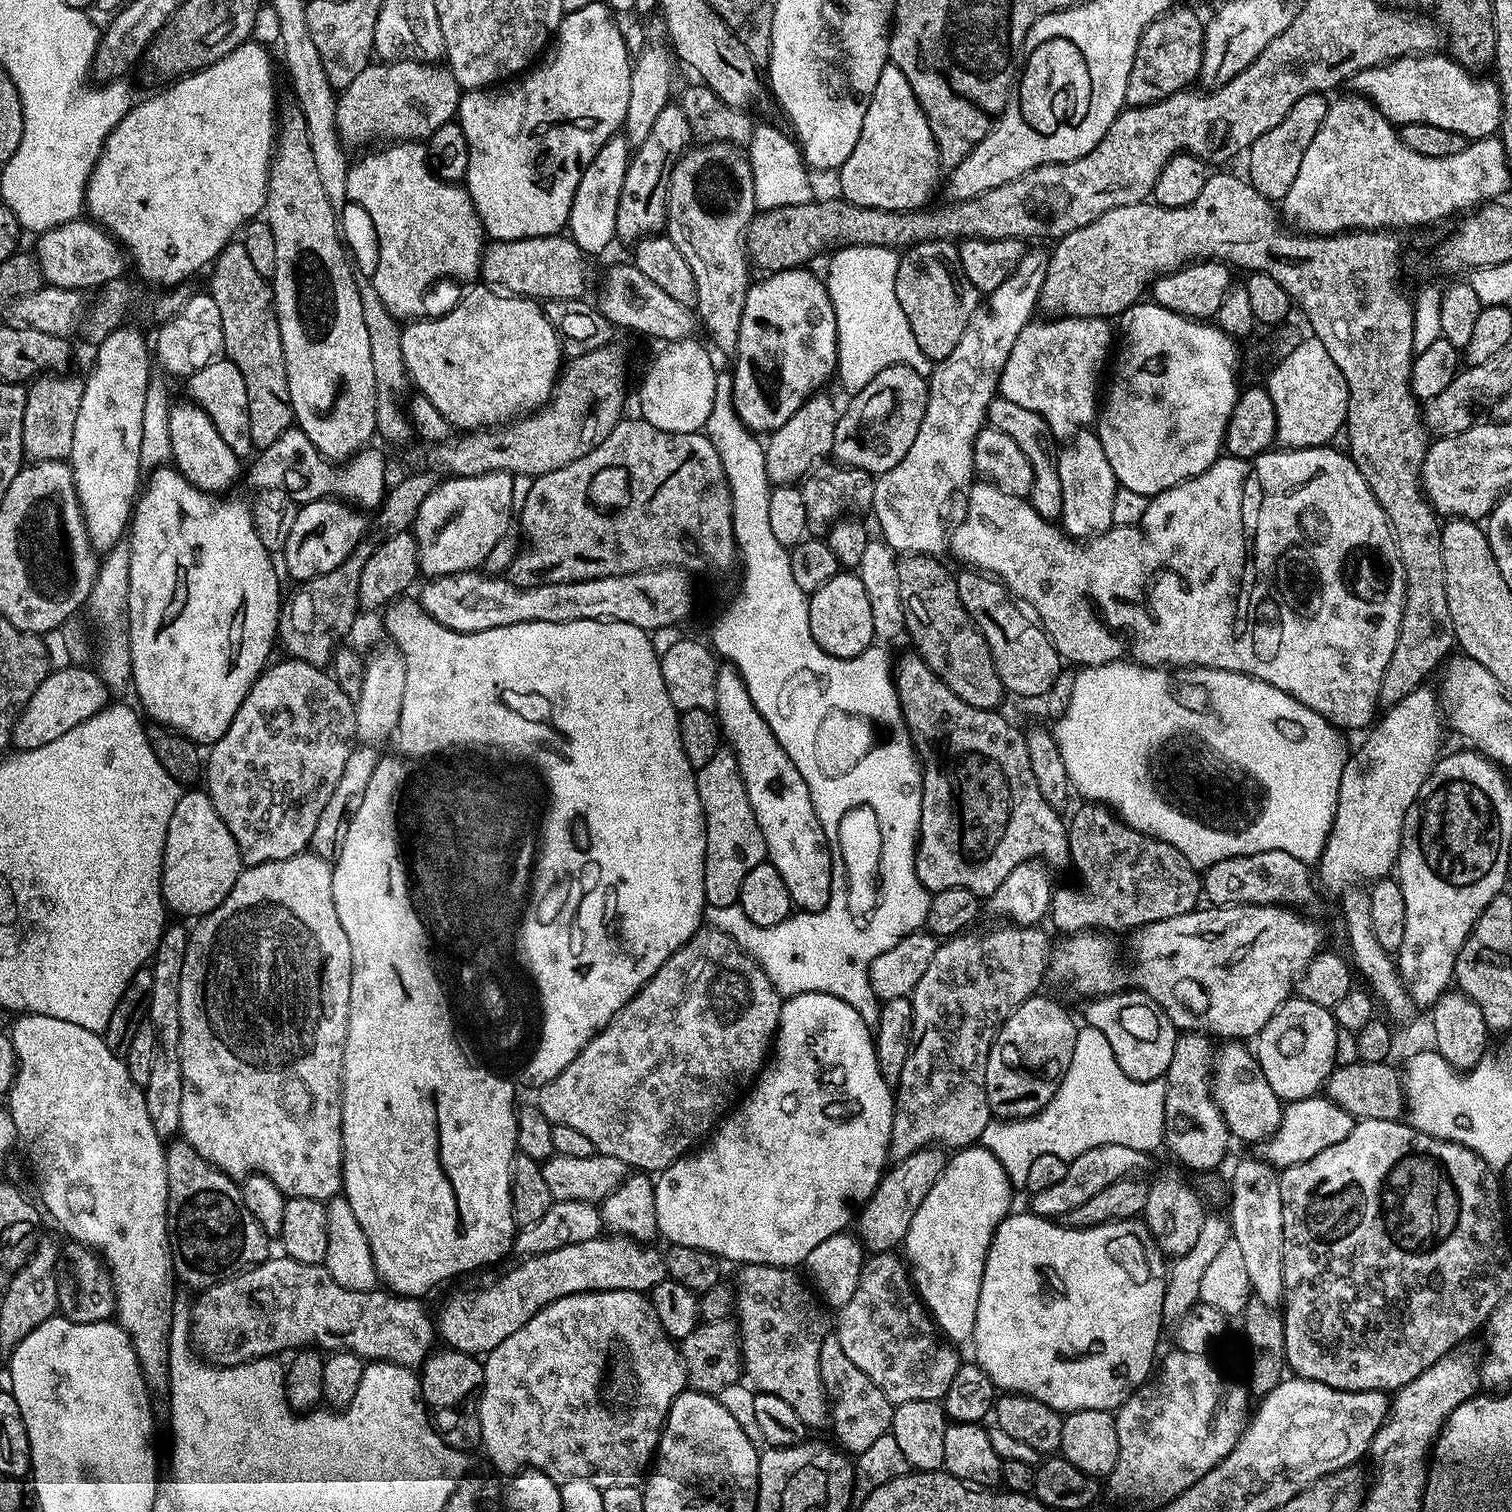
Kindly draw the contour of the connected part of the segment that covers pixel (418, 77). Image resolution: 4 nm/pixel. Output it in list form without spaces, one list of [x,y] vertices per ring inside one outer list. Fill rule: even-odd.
[[[389,60],[369,62],[366,70],[350,82],[339,93],[336,101],[336,129],[340,132],[340,143],[349,149],[371,140],[380,142],[424,142],[438,130],[438,126],[449,123],[460,111],[462,89],[449,68],[440,62],[423,60]]]

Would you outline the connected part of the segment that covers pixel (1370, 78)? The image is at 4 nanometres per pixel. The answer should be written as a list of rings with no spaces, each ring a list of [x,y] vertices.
[[[1417,55],[1415,58],[1398,57],[1396,60],[1386,61],[1384,64],[1376,64],[1373,68],[1363,68],[1362,71],[1354,73],[1351,76],[1350,85],[1352,84],[1351,91],[1359,94],[1368,101],[1369,104],[1373,104],[1381,112],[1384,117],[1393,126],[1403,126],[1410,122],[1426,122],[1427,124],[1439,124],[1442,130],[1450,130],[1451,132],[1461,133],[1465,141],[1471,142],[1474,140],[1484,140],[1487,136],[1500,131],[1500,121],[1504,119],[1504,99],[1499,95],[1500,86],[1495,79],[1490,78],[1488,82],[1484,81],[1482,77],[1475,76],[1475,71],[1469,70],[1463,67],[1457,60],[1453,60],[1451,55],[1444,55],[1443,60],[1430,60],[1434,58],[1427,58],[1425,55]]]

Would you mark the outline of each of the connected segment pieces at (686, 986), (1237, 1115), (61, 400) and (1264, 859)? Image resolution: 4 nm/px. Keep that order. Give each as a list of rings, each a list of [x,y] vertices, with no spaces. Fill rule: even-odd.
[[[701,926],[657,970],[654,978],[646,981],[644,989],[633,1000],[626,1002],[626,1006],[622,1006],[622,1010],[618,1010],[616,1017],[581,1050],[578,1058],[574,1058],[574,1062],[570,1062],[570,1066],[566,1066],[566,1070],[562,1070],[562,1074],[558,1074],[558,1078],[554,1078],[538,1088],[534,1103],[542,1110],[542,1114],[552,1125],[571,1126],[573,1130],[579,1130],[584,1137],[590,1138],[590,1142],[594,1142],[599,1155],[618,1158],[623,1164],[628,1165],[629,1169],[639,1170],[644,1174],[659,1174],[685,1155],[689,1151],[688,1147],[695,1140],[703,1141],[713,1131],[712,1119],[715,1116],[723,1117],[737,1103],[741,1093],[755,1081],[760,1069],[764,1067],[766,1057],[774,1043],[776,1027],[780,1021],[781,1003],[780,993],[747,952],[742,951],[730,937],[719,932],[717,928]]]
[[[1224,1042],[1215,1049],[1212,1062],[1212,1097],[1226,1122],[1229,1133],[1240,1140],[1267,1141],[1280,1122],[1282,1102],[1270,1090],[1266,1074],[1247,1043]]]
[[[41,374],[27,385],[26,414],[22,414],[22,446],[29,461],[67,461],[74,446],[74,422],[78,419],[78,406],[82,406],[84,380],[69,374]]]
[[[1282,850],[1226,858],[1210,866],[1203,873],[1202,892],[1207,903],[1212,906],[1278,904],[1304,910],[1304,907],[1315,898],[1317,888],[1314,883],[1313,869],[1311,872],[1308,868],[1311,867],[1305,861],[1294,858],[1294,854],[1286,854]],[[1312,880],[1314,885],[1312,885]]]

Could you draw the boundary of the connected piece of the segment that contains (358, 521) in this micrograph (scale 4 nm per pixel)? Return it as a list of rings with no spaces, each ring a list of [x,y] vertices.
[[[332,498],[301,503],[297,507],[294,526],[290,526],[290,534],[282,553],[284,568],[293,576],[293,581],[301,582],[316,575],[326,575],[339,566],[365,537],[366,523],[363,515],[363,511],[344,502],[337,503]]]

